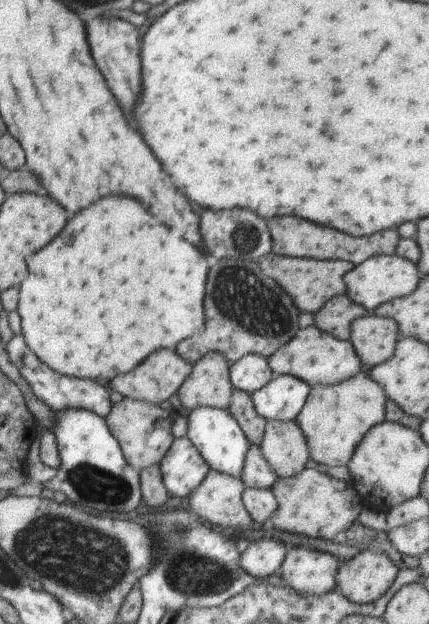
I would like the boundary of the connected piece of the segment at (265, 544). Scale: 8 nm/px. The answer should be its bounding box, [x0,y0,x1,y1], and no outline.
[241,537,288,577]

